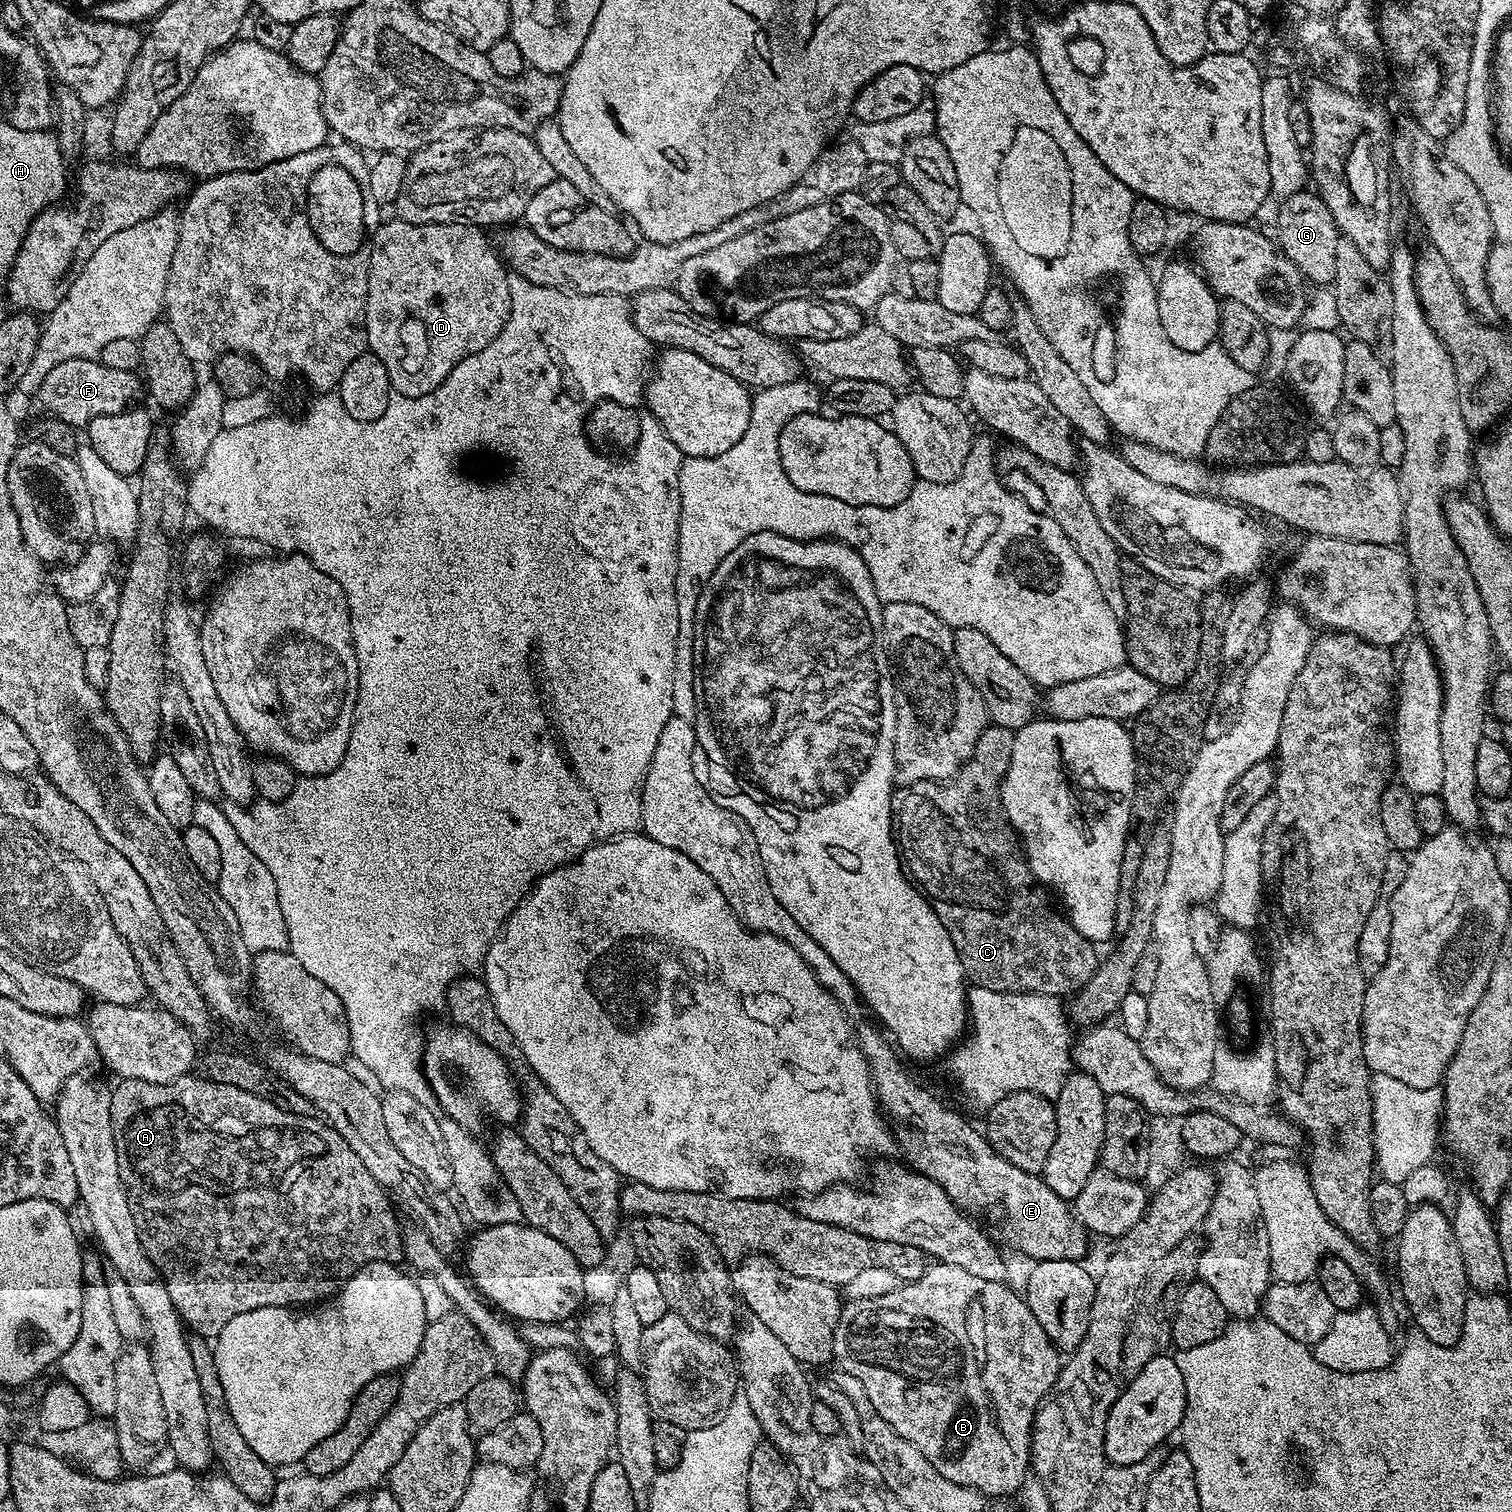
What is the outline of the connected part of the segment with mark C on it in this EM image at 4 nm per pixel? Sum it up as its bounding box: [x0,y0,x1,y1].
[892,723,1098,998]

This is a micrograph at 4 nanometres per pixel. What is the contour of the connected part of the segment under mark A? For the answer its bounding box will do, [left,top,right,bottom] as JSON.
[110,1075,404,1338]

